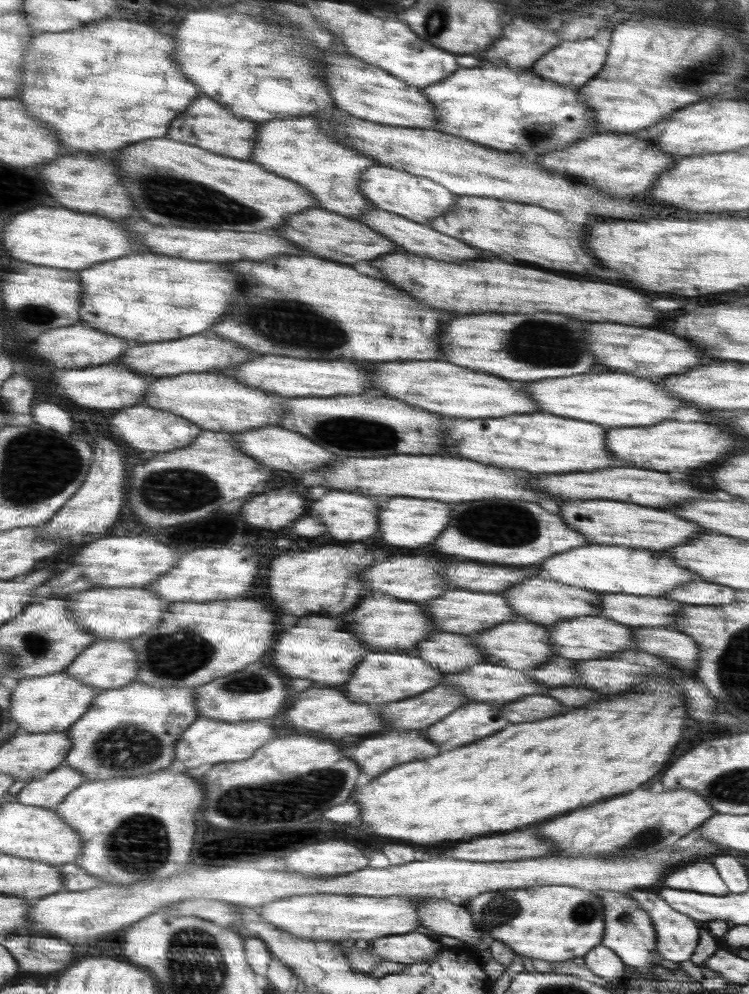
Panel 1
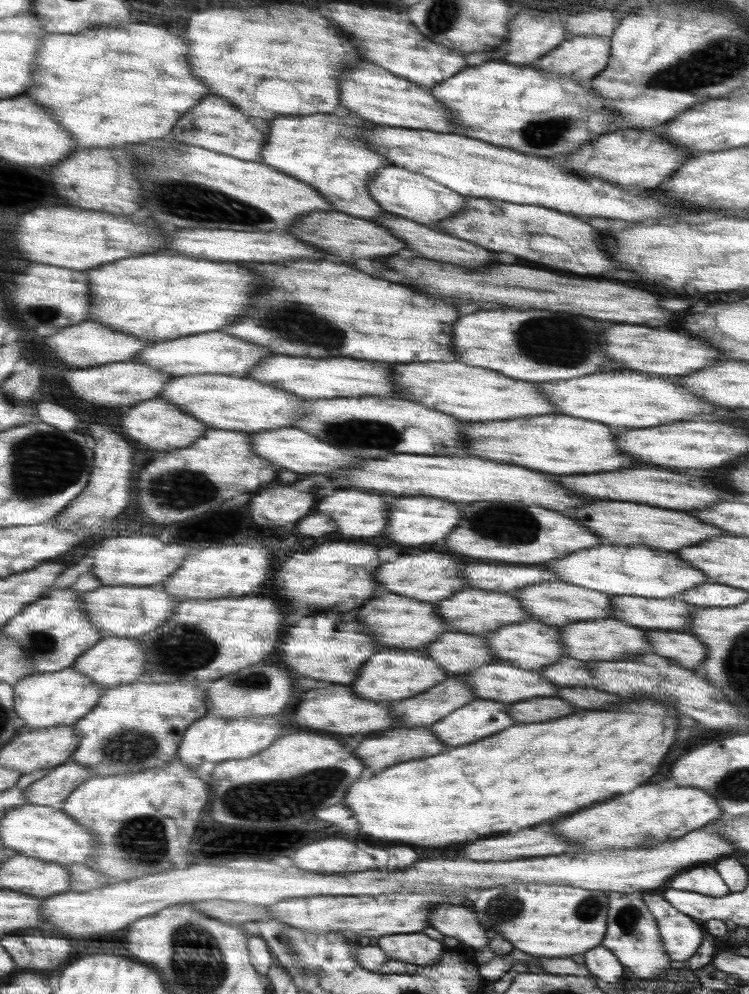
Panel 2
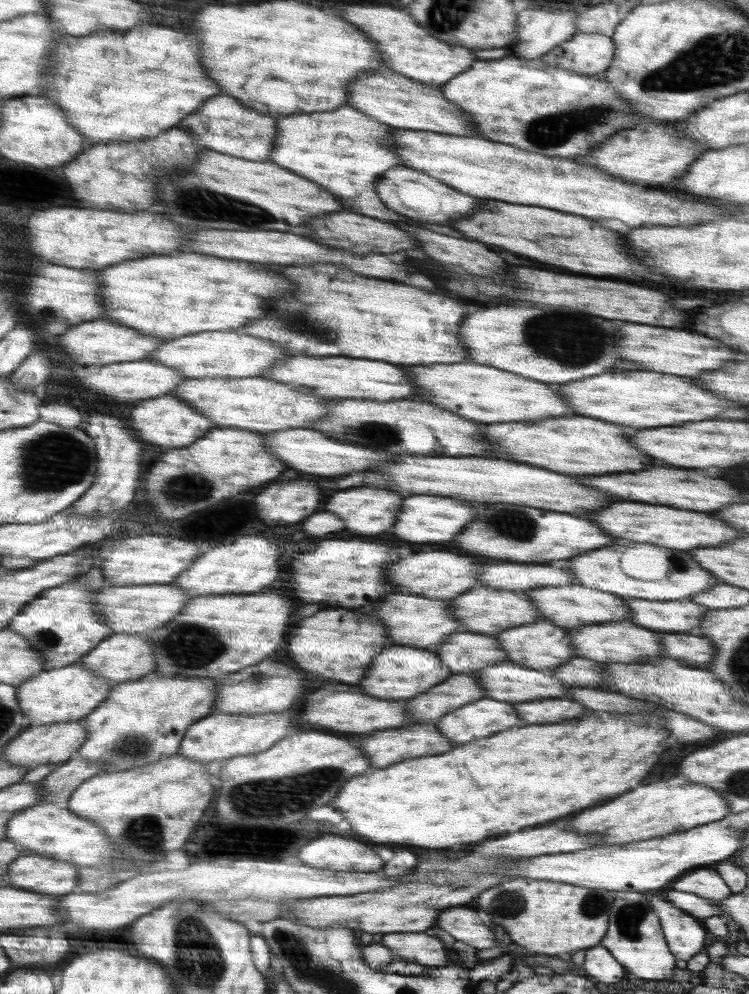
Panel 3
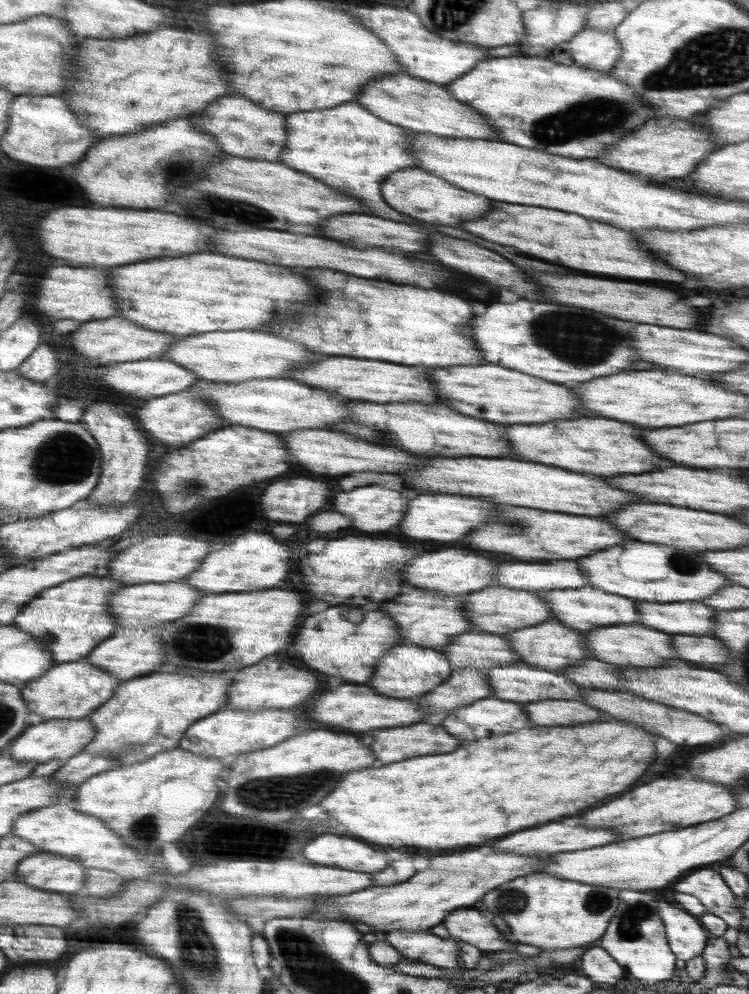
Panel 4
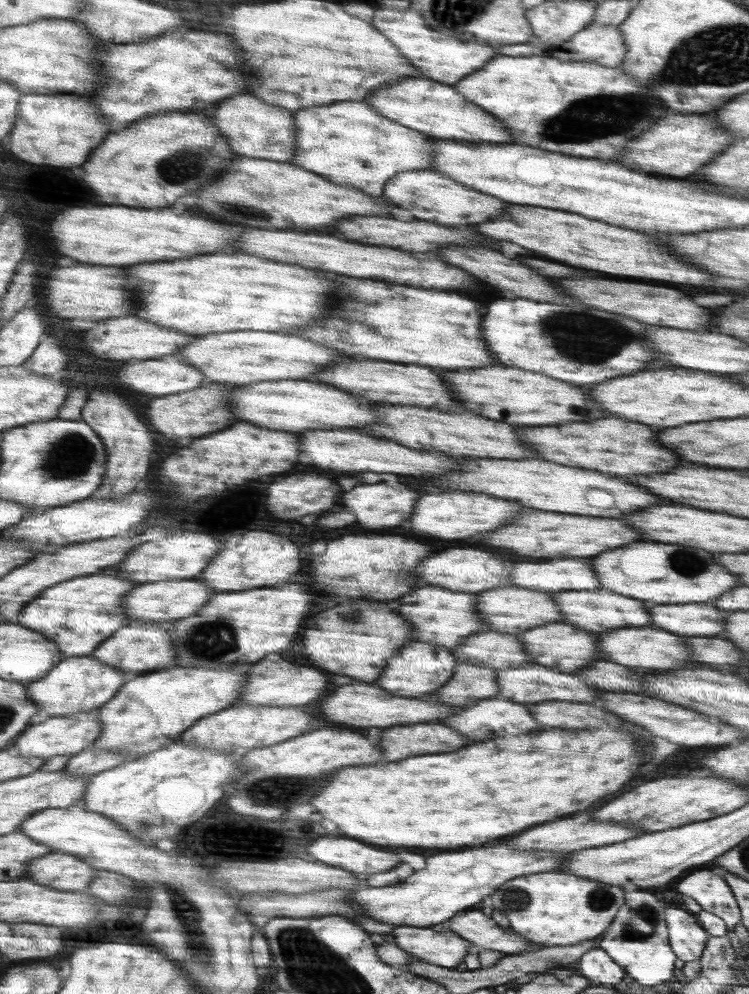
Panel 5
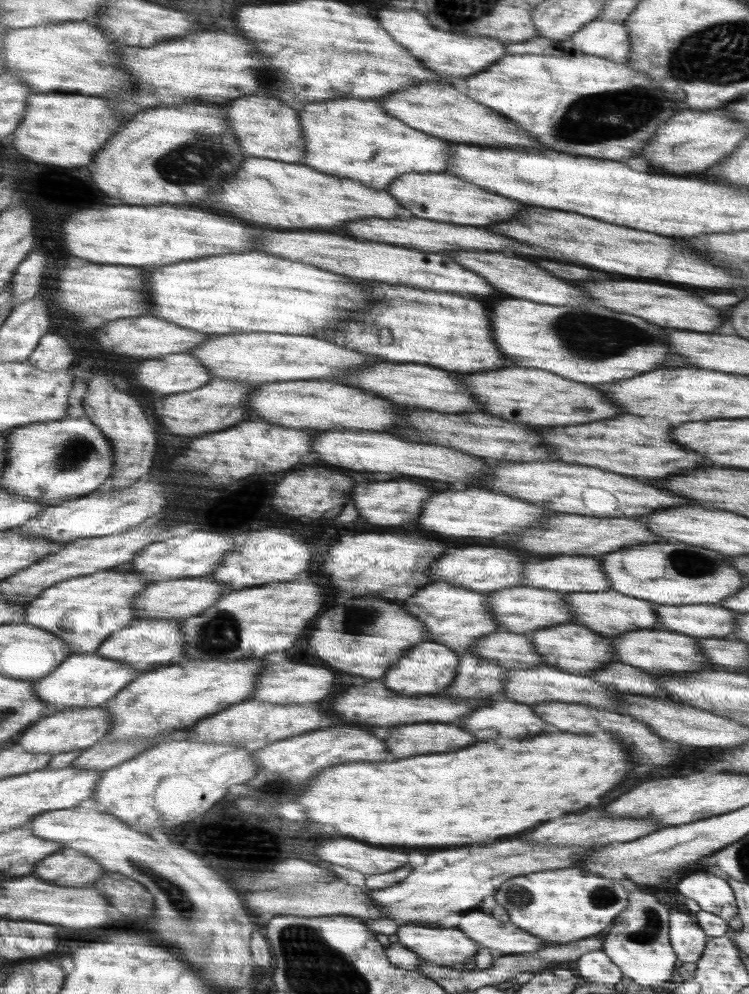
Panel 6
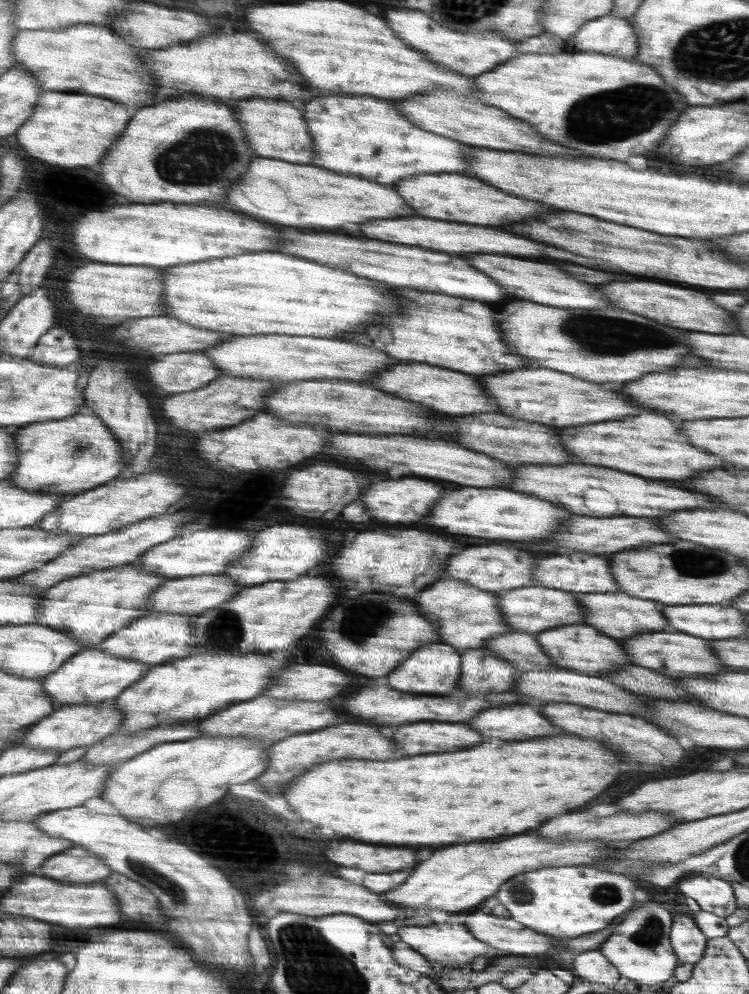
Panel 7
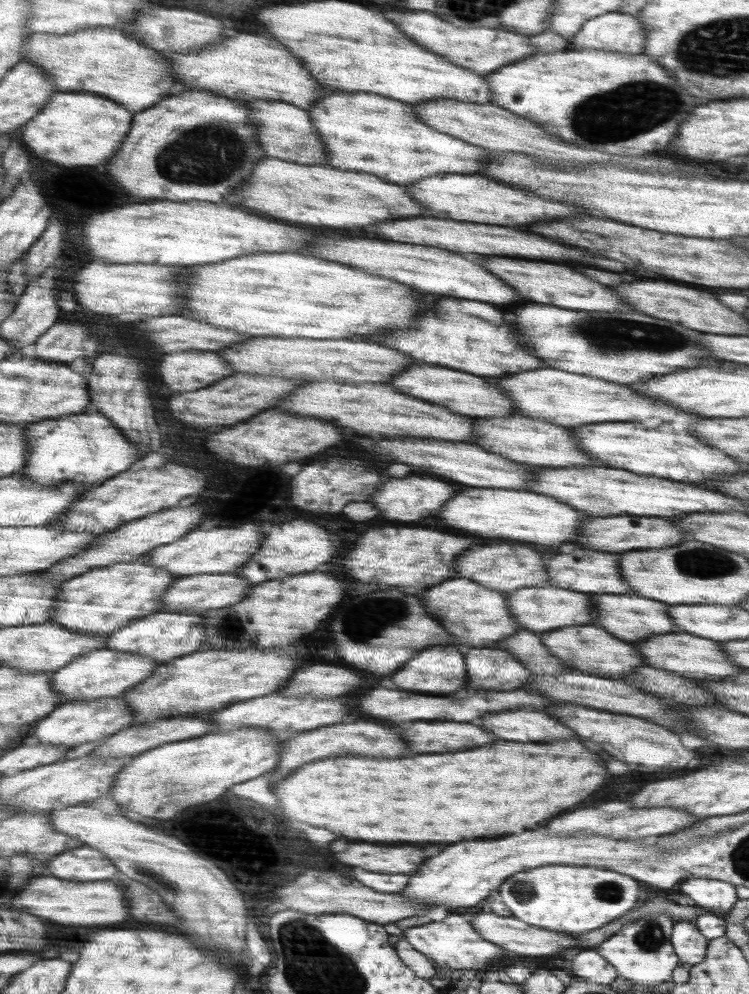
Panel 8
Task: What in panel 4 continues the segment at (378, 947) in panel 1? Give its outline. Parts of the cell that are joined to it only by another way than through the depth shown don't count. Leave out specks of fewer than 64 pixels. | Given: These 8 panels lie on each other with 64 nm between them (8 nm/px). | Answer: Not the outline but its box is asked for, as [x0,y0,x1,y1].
[386,930,460,970]

